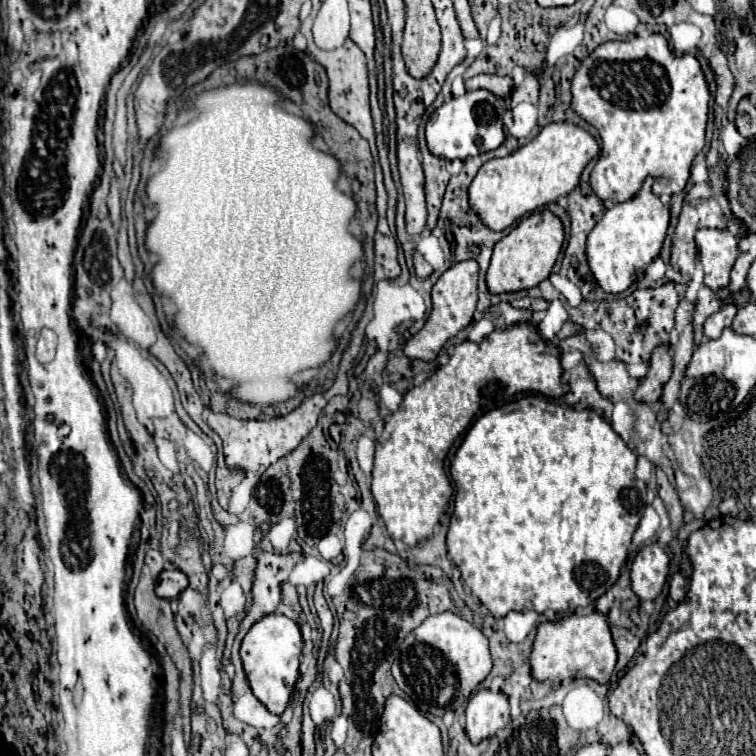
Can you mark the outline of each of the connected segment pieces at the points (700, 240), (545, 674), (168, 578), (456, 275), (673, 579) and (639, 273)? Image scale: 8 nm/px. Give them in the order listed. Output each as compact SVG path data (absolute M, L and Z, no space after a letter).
M699 229L695 233L699 261L705 271L705 285L713 291L729 283L729 271L739 255L737 239L729 231Z
M591 611L587 615L573 613L559 621L539 623L529 655L533 679L553 683L571 677L587 677L595 679L597 683L607 683L615 669L615 663L617 663L617 649L611 639L607 617L597 611Z
M165 569L161 575L159 575L159 581L157 581L157 587L155 587L155 593L163 599L177 599L179 593L187 587L187 577L183 571L179 569Z
M469 259L469 261L461 261L461 263L451 265L439 277L439 281L431 289L433 307L431 307L431 313L429 313L429 319L425 321L423 329L419 333L415 333L405 343L403 353L409 359L433 361L437 357L437 353L441 351L443 343L447 339L455 337L461 329L465 329L473 321L473 313L475 313L475 307L477 307L477 273L479 273L479 265L473 259Z
M673 573L669 577L669 595L673 597L673 601L683 601L685 599L685 579L679 573Z
M645 179L643 187L627 199L605 209L601 221L587 235L587 265L599 287L607 293L621 293L631 287L637 279L643 277L647 265L659 255L667 227L669 227L669 209L661 203L657 195L651 193L653 179Z

